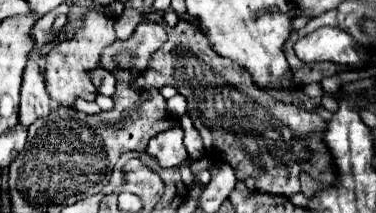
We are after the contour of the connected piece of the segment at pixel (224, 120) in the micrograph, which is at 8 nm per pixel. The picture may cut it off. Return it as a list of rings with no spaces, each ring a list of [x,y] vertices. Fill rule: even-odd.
[[[178,21],[174,29],[166,29],[168,41],[158,49],[148,67],[142,73],[136,73],[132,87],[134,89],[160,89],[164,85],[172,85],[178,89],[178,93],[186,95],[188,99],[188,113],[192,115],[194,127],[198,129],[206,155],[214,157],[216,161],[232,163],[232,167],[238,171],[238,179],[244,181],[246,177],[256,179],[256,189],[262,193],[274,193],[274,195],[284,195],[290,197],[300,191],[300,173],[308,173],[316,181],[334,181],[334,169],[332,169],[332,155],[328,155],[328,165],[326,165],[326,145],[322,141],[326,121],[310,113],[302,107],[282,103],[268,91],[260,89],[248,71],[238,67],[238,63],[222,57],[204,57],[204,59],[194,59],[192,63],[178,63],[174,55],[178,51],[202,55],[210,53],[210,43],[202,35],[198,27],[194,27],[188,21]],[[166,51],[174,51],[172,57],[166,55]],[[242,135],[252,135],[256,137],[262,153],[264,153],[264,169],[266,173],[256,171],[250,163],[248,157],[242,153],[238,147],[238,139]]]

